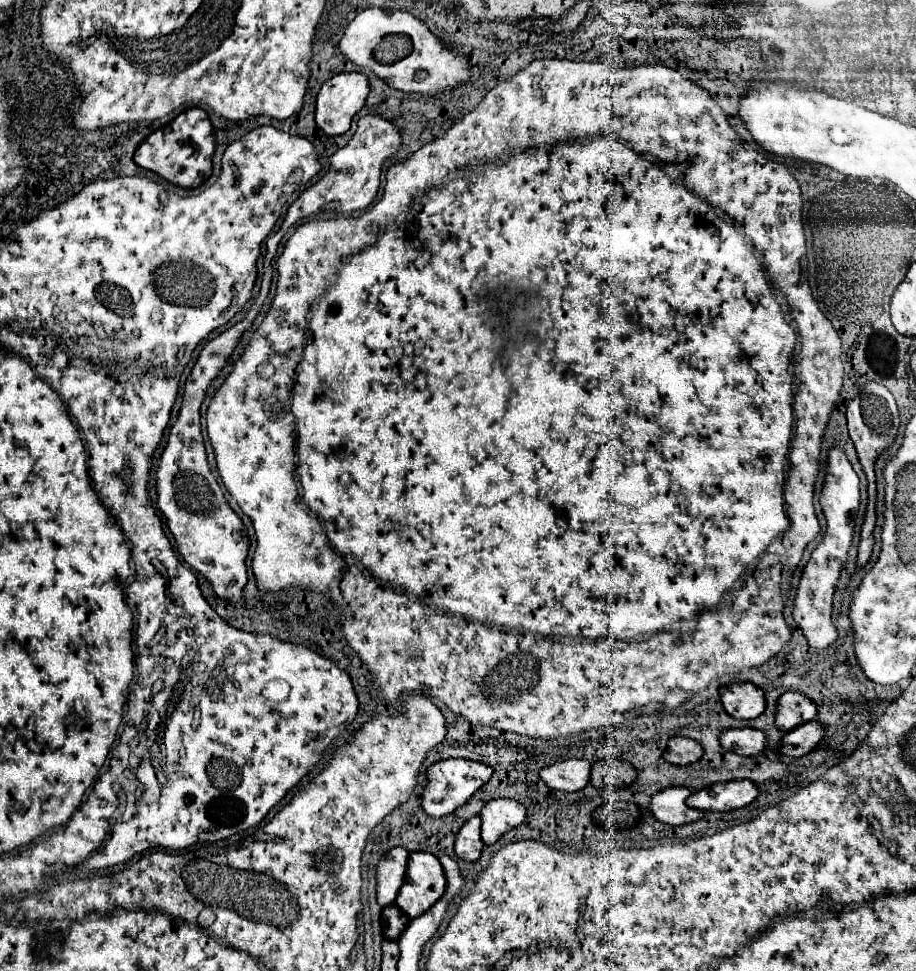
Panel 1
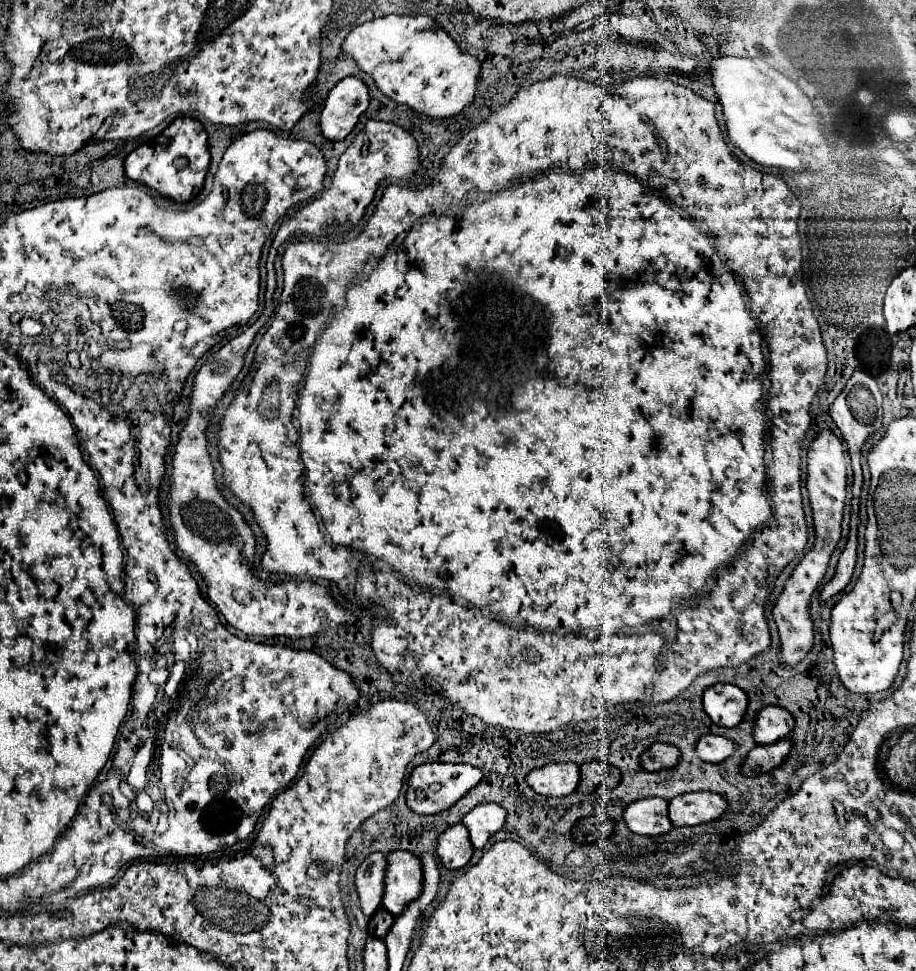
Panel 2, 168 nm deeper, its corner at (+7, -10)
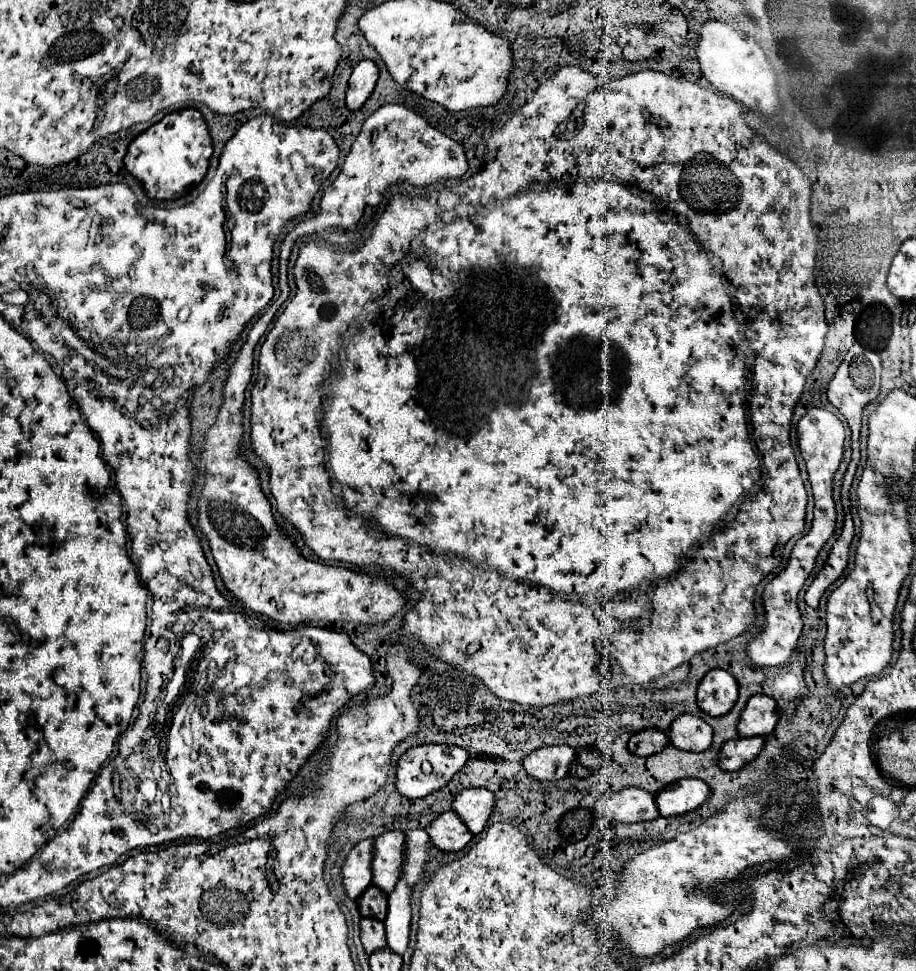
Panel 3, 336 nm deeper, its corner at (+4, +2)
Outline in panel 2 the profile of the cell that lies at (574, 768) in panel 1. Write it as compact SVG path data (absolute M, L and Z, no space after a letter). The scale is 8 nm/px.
M546 764L532 770L526 782L542 796L568 796L580 782L580 768L576 764Z

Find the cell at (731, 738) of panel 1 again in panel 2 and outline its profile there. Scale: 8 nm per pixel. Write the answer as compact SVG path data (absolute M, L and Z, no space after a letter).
M706 734L696 744L698 758L702 758L704 762L712 762L712 764L718 764L718 762L734 756L736 750L738 748L730 738L716 736L716 734Z

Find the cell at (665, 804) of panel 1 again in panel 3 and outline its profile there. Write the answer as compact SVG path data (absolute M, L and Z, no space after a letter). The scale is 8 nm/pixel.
M625 788L607 798L601 796L593 804L593 812L617 822L649 822L659 816L653 794L643 788Z

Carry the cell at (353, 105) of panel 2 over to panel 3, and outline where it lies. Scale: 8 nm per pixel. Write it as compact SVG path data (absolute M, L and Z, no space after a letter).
M361 60L351 78L349 78L349 88L347 88L347 108L349 110L359 110L365 100L371 96L375 84L377 84L377 78L379 78L379 68L373 60Z

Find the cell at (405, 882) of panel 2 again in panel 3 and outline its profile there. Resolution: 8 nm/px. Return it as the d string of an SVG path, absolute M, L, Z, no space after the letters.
M391 830L373 838L373 884L379 886L383 892L391 892L401 876L403 844L405 834L401 830Z

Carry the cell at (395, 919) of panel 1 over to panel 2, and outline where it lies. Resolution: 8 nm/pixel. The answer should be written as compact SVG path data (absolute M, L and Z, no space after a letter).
M378 908L378 912L374 912L374 916L370 918L368 934L378 936L380 940L384 940L386 932L390 932L392 924L394 924L394 916L390 912L386 912L386 908Z

